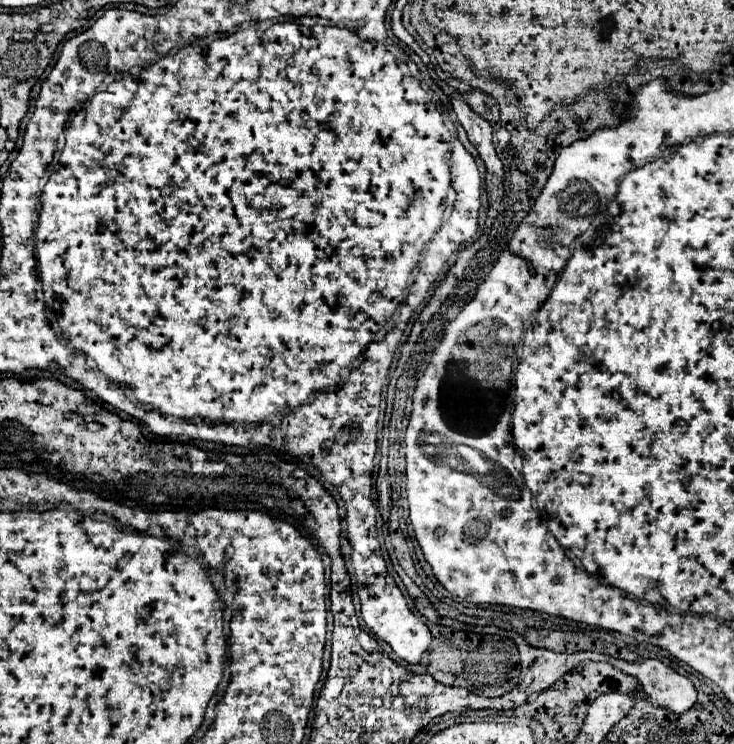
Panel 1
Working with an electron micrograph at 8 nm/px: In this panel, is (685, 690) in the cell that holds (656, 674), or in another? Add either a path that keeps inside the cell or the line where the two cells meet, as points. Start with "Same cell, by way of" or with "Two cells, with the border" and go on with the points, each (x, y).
Same cell, by way of (670, 682)

